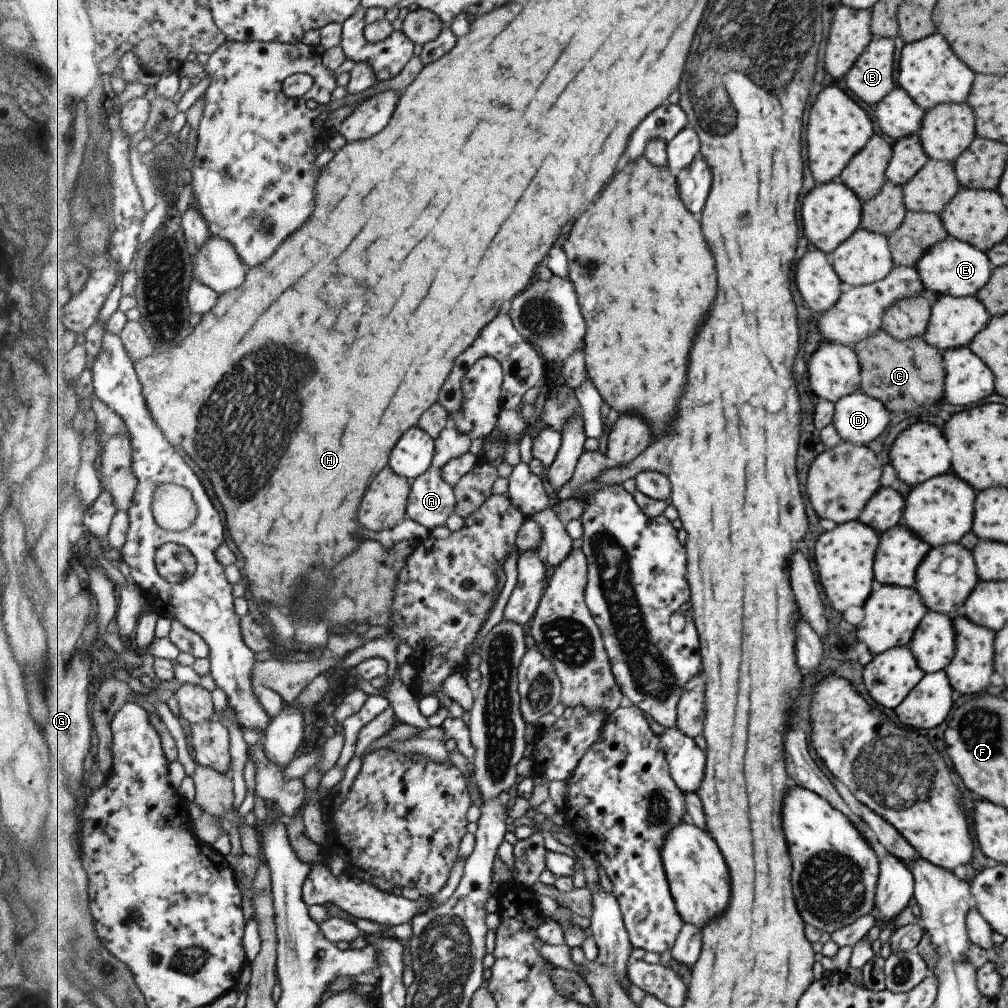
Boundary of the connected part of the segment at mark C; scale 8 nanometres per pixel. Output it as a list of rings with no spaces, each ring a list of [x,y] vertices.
[[[879,329],[851,348],[858,356],[862,368],[858,389],[883,402],[883,406],[890,412],[927,408],[943,400],[943,354],[939,349],[926,344],[922,338],[895,340]]]

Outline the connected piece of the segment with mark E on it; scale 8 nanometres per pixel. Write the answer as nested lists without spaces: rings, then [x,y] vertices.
[[[947,236],[942,242],[931,246],[931,249],[917,260],[914,268],[917,268],[923,288],[934,296],[975,297],[975,294],[987,284],[993,267],[982,251]]]

